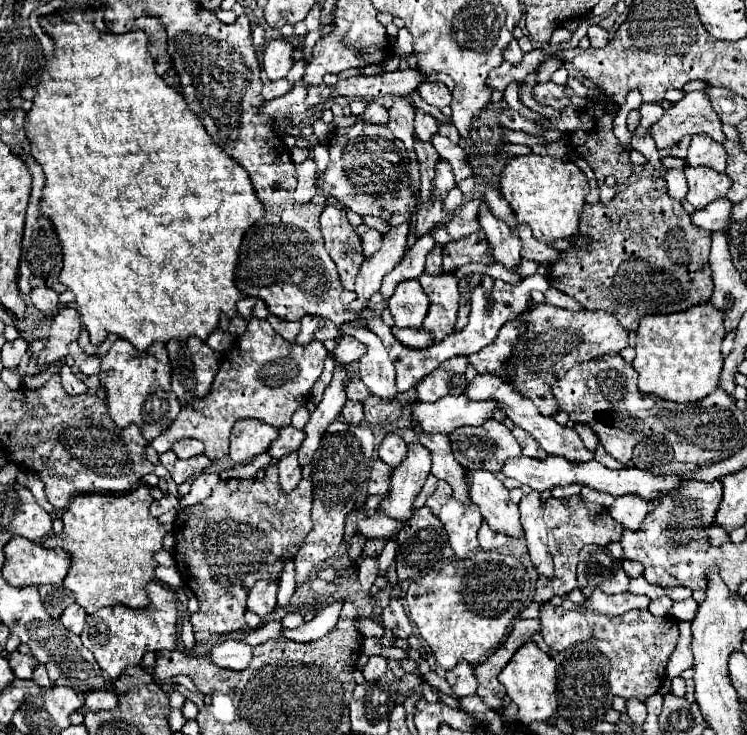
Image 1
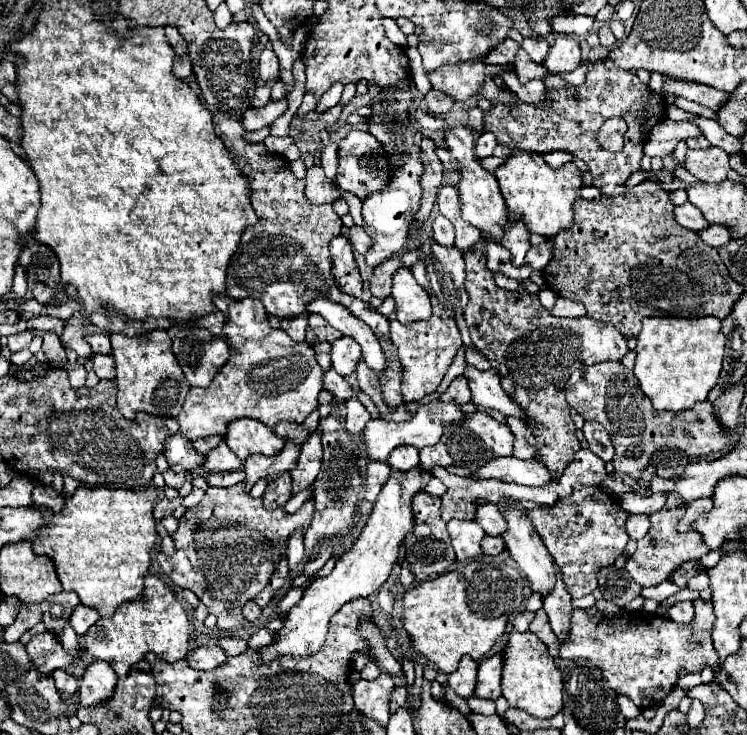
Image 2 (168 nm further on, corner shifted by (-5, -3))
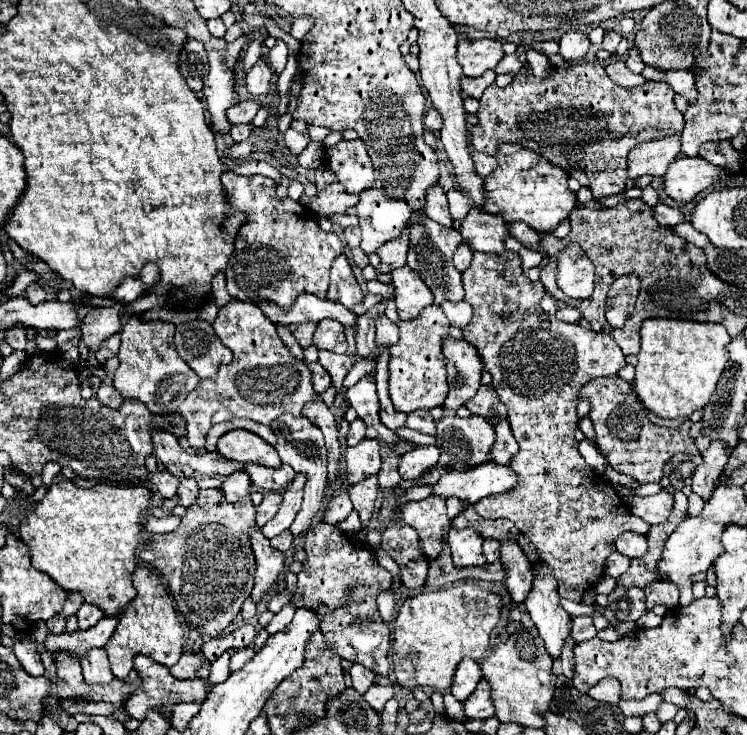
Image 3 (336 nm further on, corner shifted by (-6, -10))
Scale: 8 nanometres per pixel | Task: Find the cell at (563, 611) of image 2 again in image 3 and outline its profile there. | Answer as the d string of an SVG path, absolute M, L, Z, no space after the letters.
M567 638L565 646L563 646L563 654L561 654L561 662L563 662L563 676L565 678L573 678L573 666L575 666L575 658L573 658L573 638Z

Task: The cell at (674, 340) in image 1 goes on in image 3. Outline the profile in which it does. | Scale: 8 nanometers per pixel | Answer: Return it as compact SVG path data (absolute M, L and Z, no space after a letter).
M653 318L645 320L641 326L641 352L639 352L639 364L637 374L633 380L633 388L641 402L655 412L661 418L679 418L679 416L691 416L695 410L707 406L707 400L711 398L717 380L721 372L727 366L727 344L731 342L731 336L727 330L719 324L711 322L687 322L687 320L663 320Z

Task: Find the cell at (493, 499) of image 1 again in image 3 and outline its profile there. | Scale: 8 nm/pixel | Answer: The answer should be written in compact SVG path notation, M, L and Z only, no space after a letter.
M543 562L531 564L533 590L525 600L525 608L535 622L539 636L545 640L545 648L551 658L559 658L563 650L563 640L571 634L571 616L563 610L559 602L557 582L551 568Z

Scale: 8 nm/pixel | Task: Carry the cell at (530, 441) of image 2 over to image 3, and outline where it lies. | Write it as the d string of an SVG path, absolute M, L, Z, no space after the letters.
M503 420L499 426L495 426L495 432L497 432L497 440L495 440L495 448L491 448L491 462L509 464L507 460L511 460L517 452L517 442L513 440L509 422Z

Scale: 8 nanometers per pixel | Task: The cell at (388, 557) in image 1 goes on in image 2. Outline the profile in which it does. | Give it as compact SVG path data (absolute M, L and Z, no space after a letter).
M262 627L262 629L258 629L258 631L248 639L248 645L250 645L252 649L254 649L254 647L266 647L266 645L270 645L274 639L276 639L276 631Z

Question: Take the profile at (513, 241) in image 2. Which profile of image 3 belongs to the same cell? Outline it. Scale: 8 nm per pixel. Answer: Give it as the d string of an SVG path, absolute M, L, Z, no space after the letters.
M471 208L461 224L461 236L463 242L469 244L469 248L487 252L487 254L503 254L505 252L505 236L509 234L505 220L499 220L499 216L491 216L485 210Z

